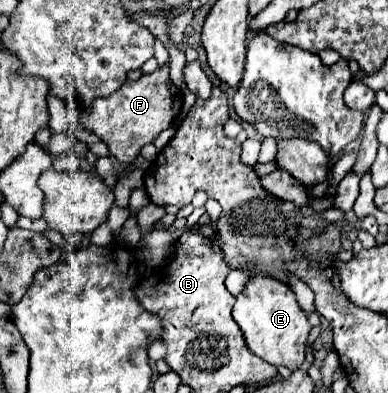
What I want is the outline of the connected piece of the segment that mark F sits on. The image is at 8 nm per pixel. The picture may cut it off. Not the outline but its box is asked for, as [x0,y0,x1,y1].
[90,63,182,207]

